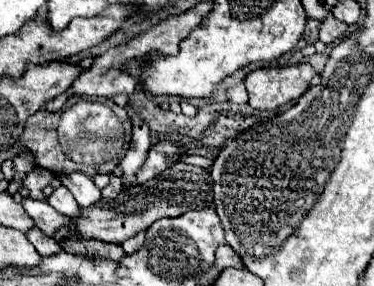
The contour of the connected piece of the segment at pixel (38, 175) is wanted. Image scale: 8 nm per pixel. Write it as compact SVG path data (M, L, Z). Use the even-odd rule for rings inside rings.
M36 167L27 175L26 180L24 180L24 186L30 190L30 196L32 196L32 198L38 198L38 200L42 198L42 200L46 200L46 196L42 194L42 188L48 186L53 179L54 174L49 170Z

